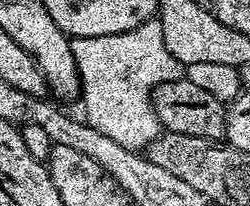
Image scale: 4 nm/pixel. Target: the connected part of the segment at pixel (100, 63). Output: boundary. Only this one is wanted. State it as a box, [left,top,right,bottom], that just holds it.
[71,18,181,151]

